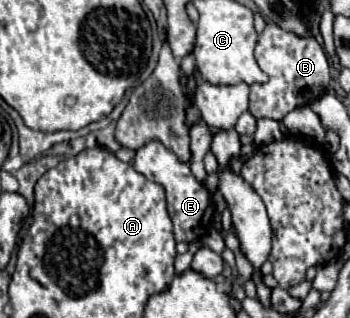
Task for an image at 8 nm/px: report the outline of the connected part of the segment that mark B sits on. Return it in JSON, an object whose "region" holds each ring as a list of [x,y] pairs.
{"region":[[[268,23],[256,43],[256,61],[260,69],[270,75],[268,83],[250,87],[250,113],[256,119],[270,117],[280,121],[286,113],[300,105],[312,103],[328,89],[330,63],[314,37],[298,37],[274,23]]]}

